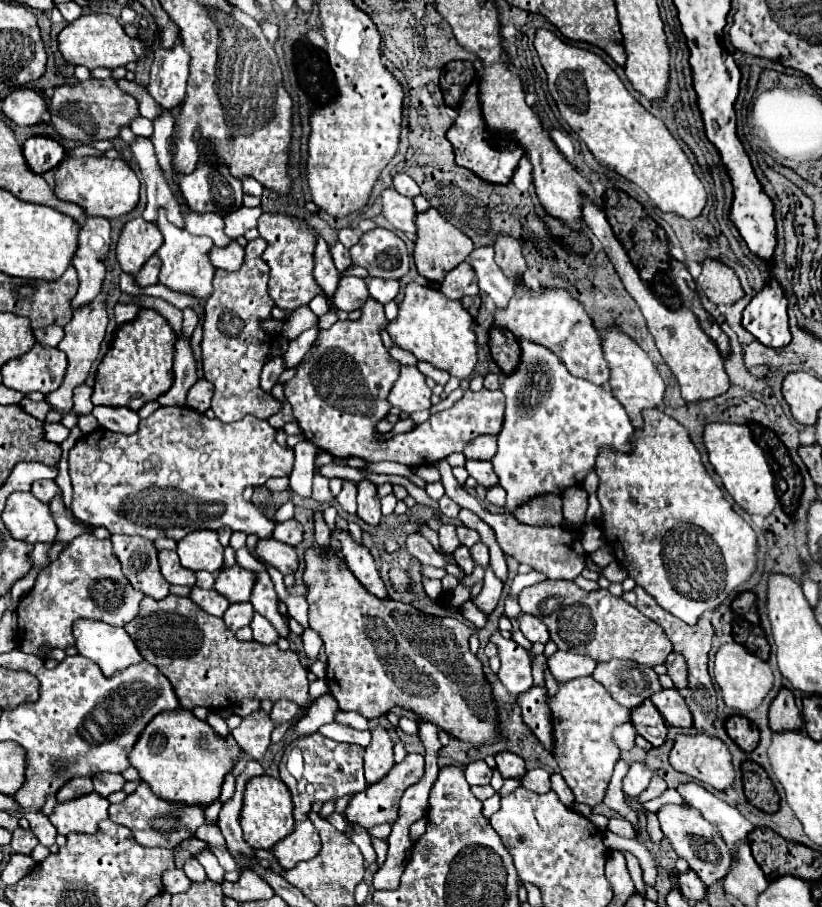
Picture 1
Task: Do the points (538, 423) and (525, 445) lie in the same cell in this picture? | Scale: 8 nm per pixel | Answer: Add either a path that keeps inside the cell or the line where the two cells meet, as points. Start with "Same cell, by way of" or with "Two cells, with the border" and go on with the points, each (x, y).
Same cell, by way of (521, 439)

